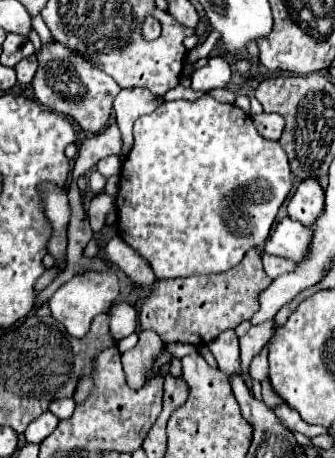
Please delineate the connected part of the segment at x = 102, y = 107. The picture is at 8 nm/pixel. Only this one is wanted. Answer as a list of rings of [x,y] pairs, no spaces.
[[[53,42],[51,46],[43,46],[39,58],[39,70],[33,78],[33,90],[37,100],[47,106],[49,110],[63,112],[65,116],[73,118],[85,132],[97,134],[107,126],[113,100],[121,92],[121,86],[107,74],[103,74],[97,66],[81,58],[79,54],[71,52],[69,48]]]

